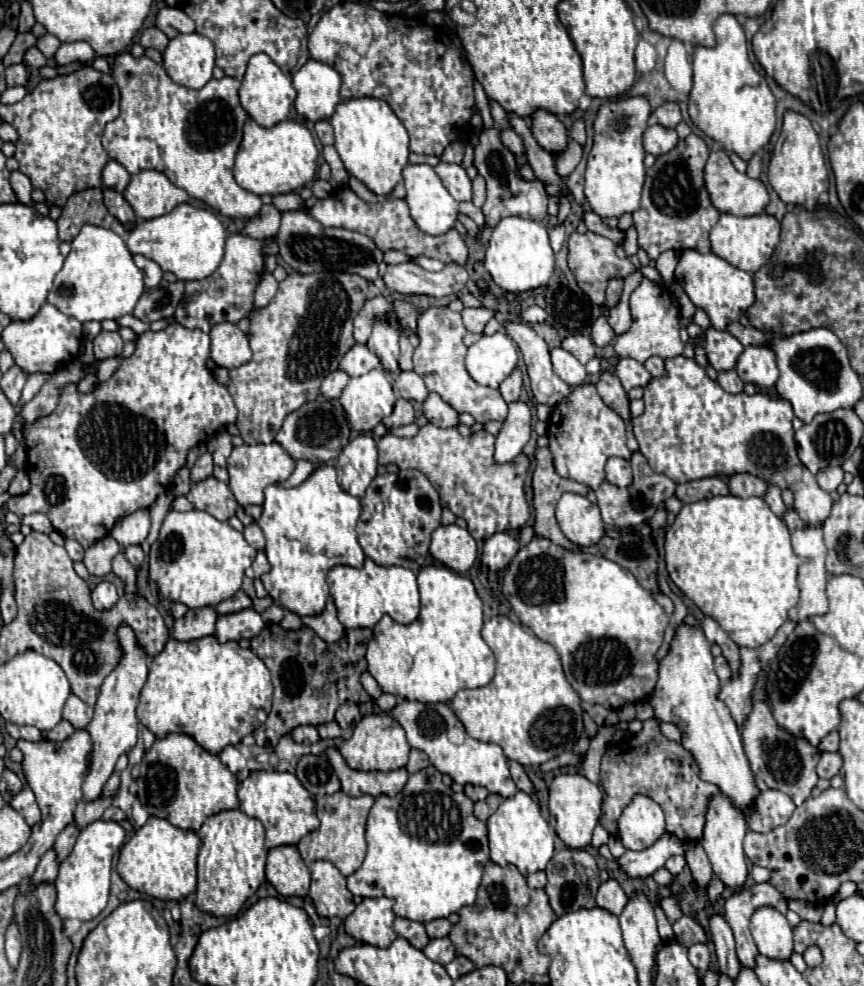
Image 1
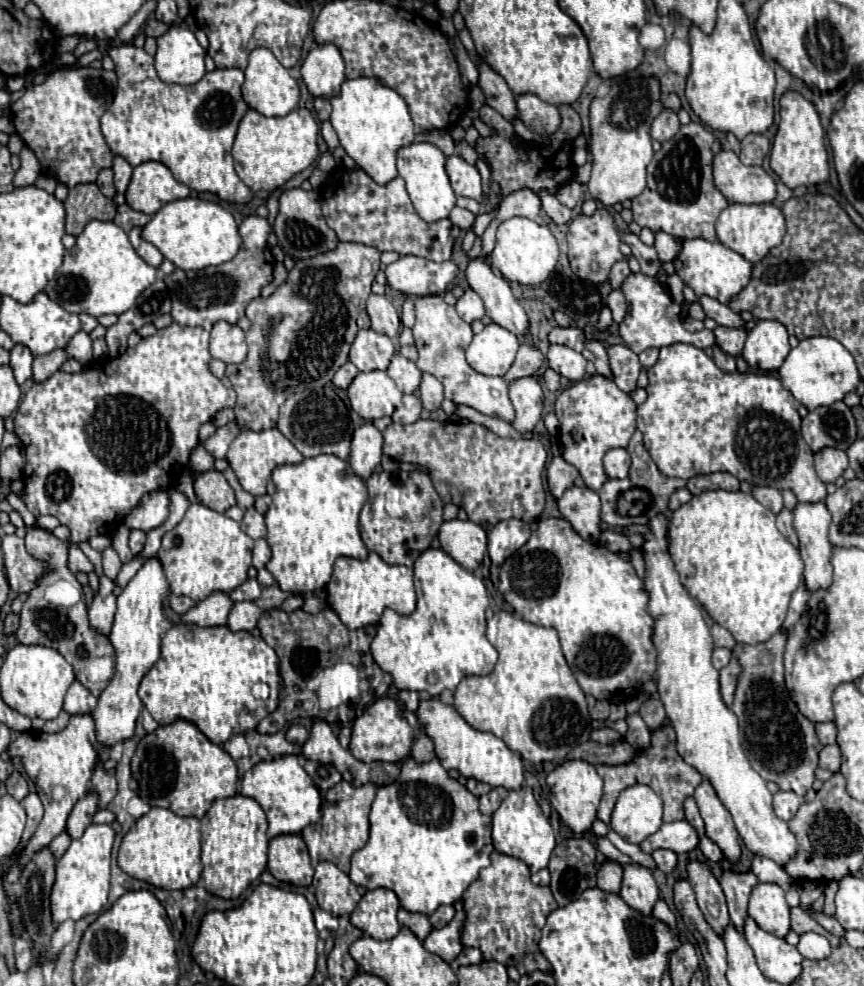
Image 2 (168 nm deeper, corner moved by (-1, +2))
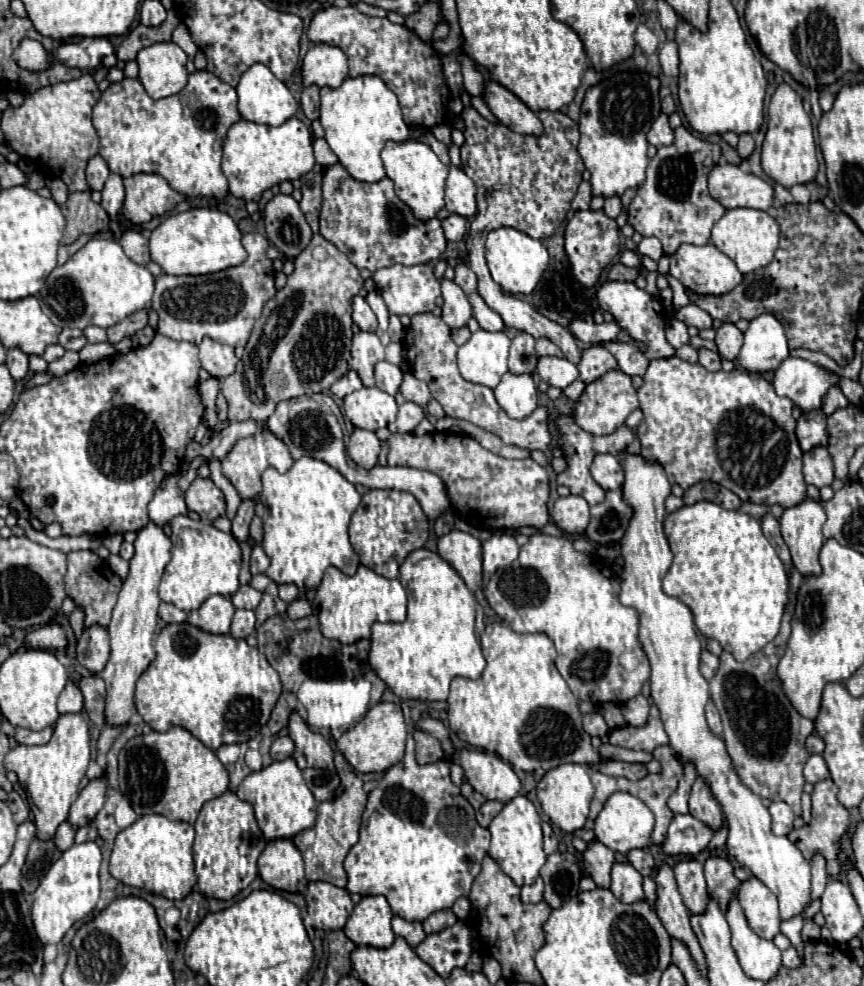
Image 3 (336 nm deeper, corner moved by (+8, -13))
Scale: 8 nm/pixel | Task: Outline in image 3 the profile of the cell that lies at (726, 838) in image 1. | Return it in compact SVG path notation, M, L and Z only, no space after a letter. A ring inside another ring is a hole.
M697 778L693 788L691 788L691 798L689 798L689 814L697 820L701 820L703 824L709 824L709 828L713 828L715 832L723 826L723 812L721 806L717 804L717 800L711 796L707 784Z

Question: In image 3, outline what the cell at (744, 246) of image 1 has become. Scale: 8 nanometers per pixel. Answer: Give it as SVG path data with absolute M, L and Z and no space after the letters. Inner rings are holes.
M751 208L727 210L725 216L713 226L711 244L715 244L725 256L729 256L743 274L767 266L779 246L779 224L767 212Z

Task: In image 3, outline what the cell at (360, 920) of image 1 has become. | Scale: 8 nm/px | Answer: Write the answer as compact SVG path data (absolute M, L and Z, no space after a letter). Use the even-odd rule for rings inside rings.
M365 896L349 916L343 932L357 946L389 948L395 940L391 930L393 912L383 896Z

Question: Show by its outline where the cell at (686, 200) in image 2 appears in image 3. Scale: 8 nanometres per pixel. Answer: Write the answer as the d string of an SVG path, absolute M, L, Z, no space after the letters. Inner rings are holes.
M679 126L675 130L675 142L657 150L655 158L647 166L647 178L637 188L637 194L629 206L627 224L641 236L655 236L661 240L665 254L673 254L681 244L705 246L711 236L713 224L725 214L725 208L709 196L707 176L719 162L721 148L693 136Z

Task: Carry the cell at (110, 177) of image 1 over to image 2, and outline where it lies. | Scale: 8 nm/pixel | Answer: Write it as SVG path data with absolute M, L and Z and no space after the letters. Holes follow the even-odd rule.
M114 157L114 163L112 163L112 171L114 171L114 185L116 185L116 191L118 193L124 193L128 183L130 183L130 177L132 177L132 167L130 163L124 159L124 157Z

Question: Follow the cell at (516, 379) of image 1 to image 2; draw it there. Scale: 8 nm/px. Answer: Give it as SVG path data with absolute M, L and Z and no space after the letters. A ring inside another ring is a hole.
M522 343L518 349L518 355L510 367L510 371L504 375L506 381L512 381L514 377L524 377L524 375L534 375L544 363L544 353L528 343Z

